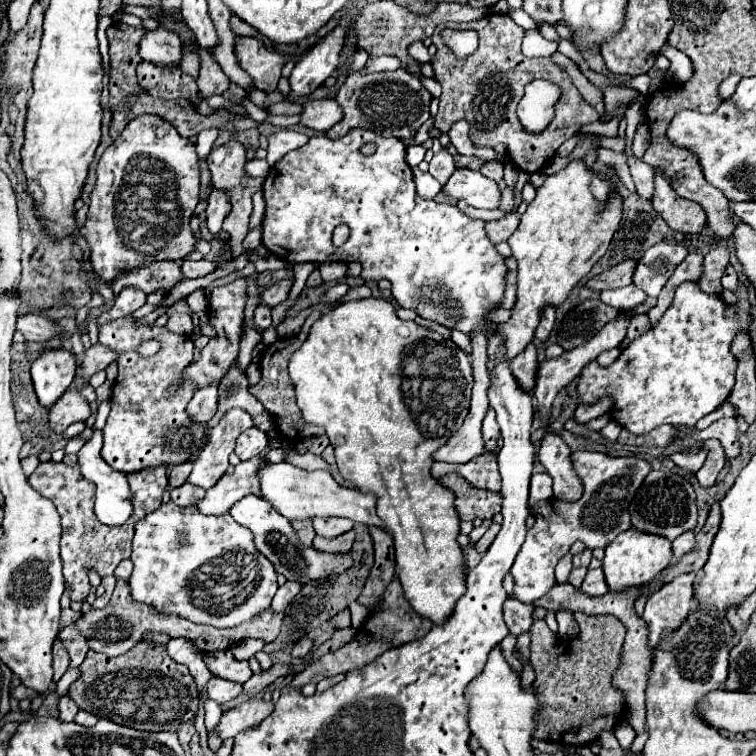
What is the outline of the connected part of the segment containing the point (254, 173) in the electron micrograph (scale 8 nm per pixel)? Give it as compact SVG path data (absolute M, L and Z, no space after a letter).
M253 159L247 162L245 170L251 177L260 177L265 179L270 171L270 166L268 162L266 162L266 159Z

